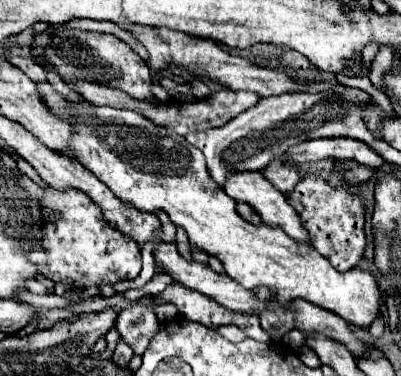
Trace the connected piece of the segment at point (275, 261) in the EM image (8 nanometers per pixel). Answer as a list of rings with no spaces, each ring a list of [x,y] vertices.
[[[49,83],[37,87],[53,113],[59,113],[73,125],[75,135],[71,149],[81,165],[93,171],[99,181],[121,197],[121,201],[127,201],[141,211],[165,211],[175,225],[181,225],[187,231],[191,247],[201,247],[207,253],[217,255],[225,273],[245,289],[267,285],[275,291],[273,297],[281,305],[301,297],[359,327],[369,327],[379,315],[381,293],[369,271],[349,269],[339,273],[325,257],[295,243],[281,229],[243,221],[235,211],[235,201],[213,185],[203,153],[189,145],[185,137],[167,133],[163,127],[153,125],[135,111],[95,107],[91,103],[75,105]]]

